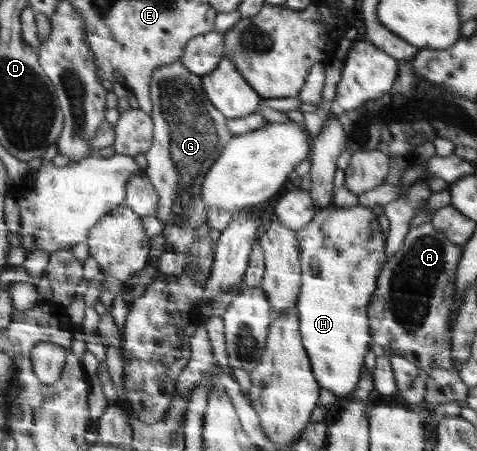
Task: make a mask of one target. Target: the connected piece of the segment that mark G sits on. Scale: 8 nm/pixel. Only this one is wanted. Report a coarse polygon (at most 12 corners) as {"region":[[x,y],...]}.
{"region":[[183,58],[155,72],[147,175],[169,249],[207,223],[203,186],[233,140]]}

